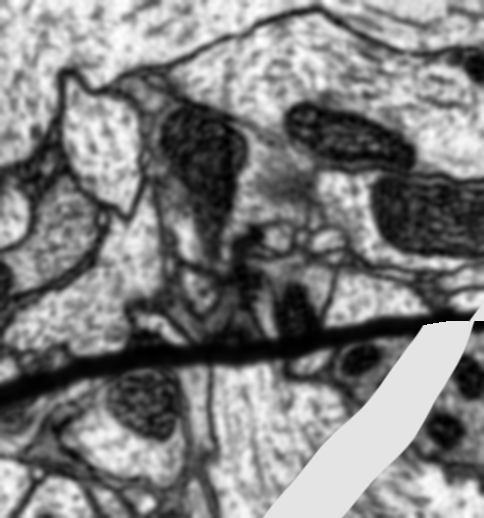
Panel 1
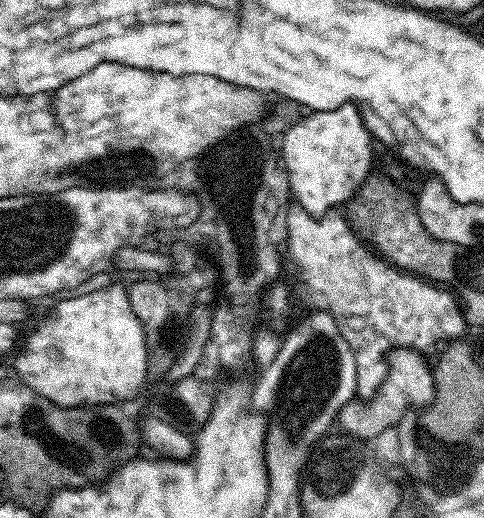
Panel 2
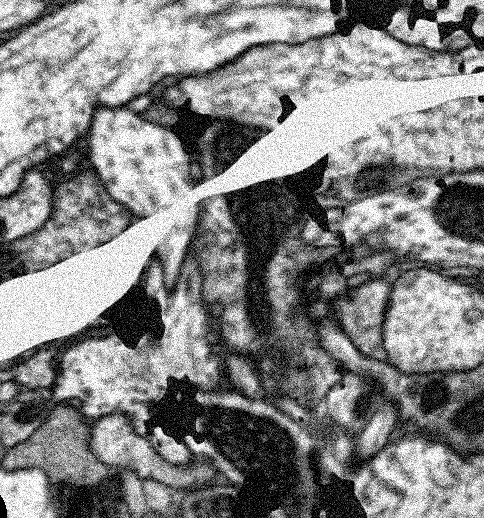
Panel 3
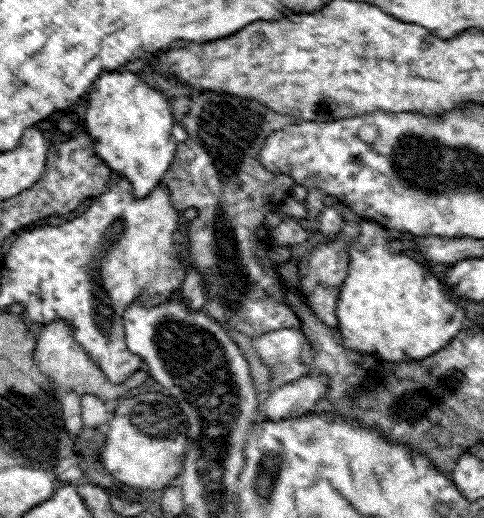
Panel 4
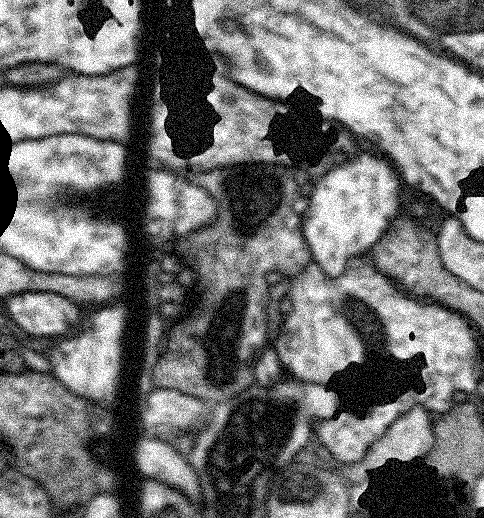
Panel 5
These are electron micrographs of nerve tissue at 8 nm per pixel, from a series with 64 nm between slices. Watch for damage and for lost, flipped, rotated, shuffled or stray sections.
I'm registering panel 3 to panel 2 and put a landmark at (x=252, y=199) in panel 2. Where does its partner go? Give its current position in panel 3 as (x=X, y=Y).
(x=243, y=232)

